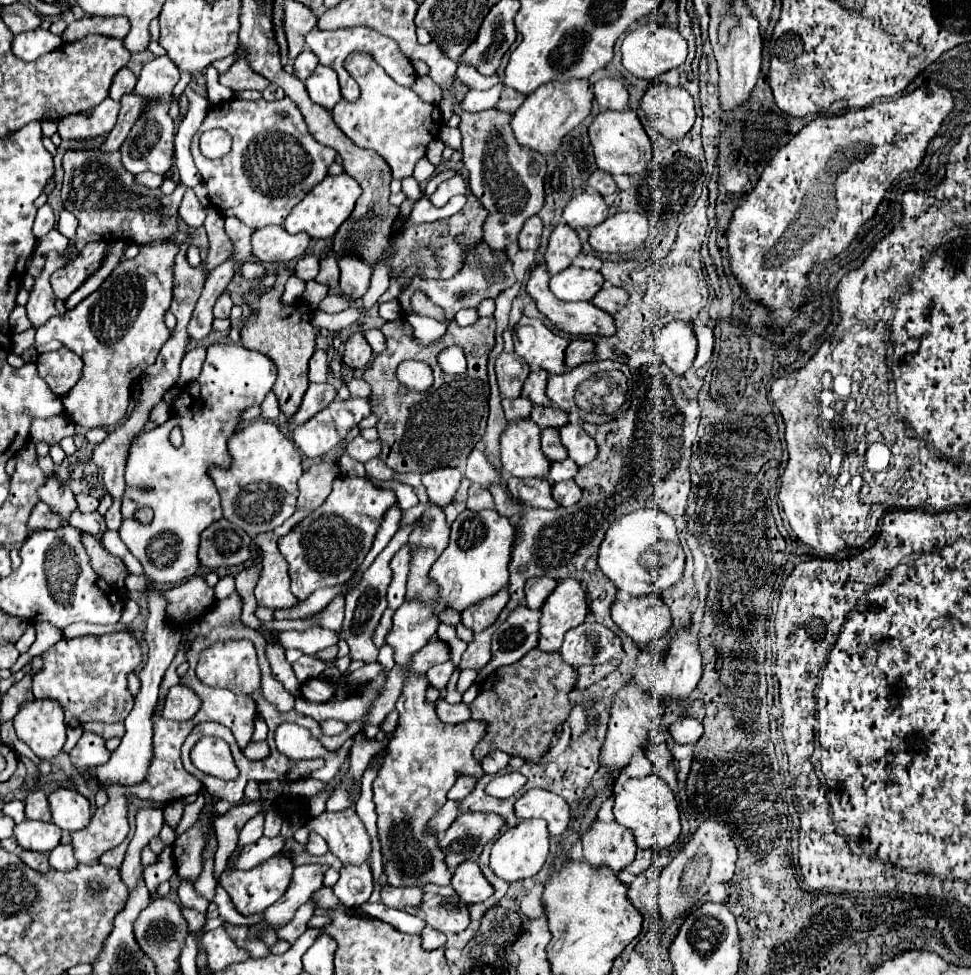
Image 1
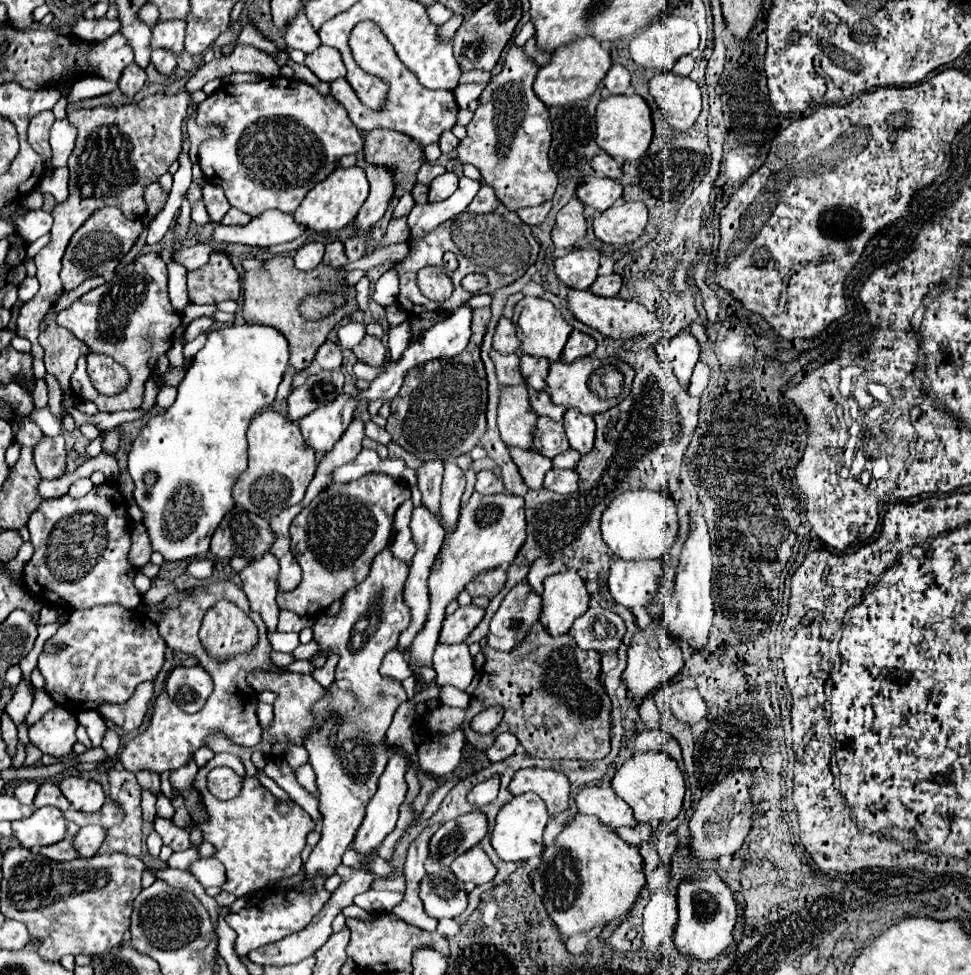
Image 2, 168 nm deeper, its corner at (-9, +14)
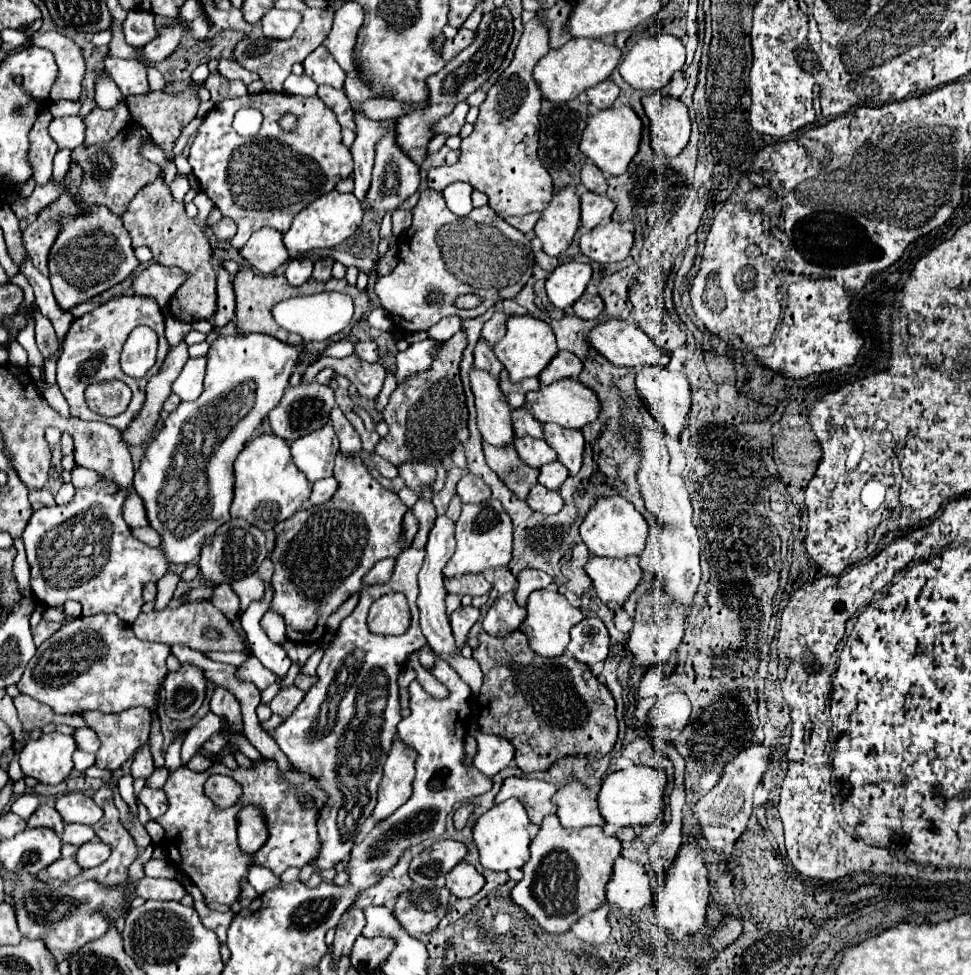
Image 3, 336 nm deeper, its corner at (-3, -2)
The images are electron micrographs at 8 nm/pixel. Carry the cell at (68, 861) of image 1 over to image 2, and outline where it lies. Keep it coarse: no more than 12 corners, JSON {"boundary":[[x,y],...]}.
{"boundary":[[85,826],[73,838],[79,856],[95,856],[105,830]]}

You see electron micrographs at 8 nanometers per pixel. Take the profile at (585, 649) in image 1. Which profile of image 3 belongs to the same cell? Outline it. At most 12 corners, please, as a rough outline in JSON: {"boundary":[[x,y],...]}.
{"boundary":[[599,618],[571,628],[567,654],[583,664],[601,662],[609,632]]}

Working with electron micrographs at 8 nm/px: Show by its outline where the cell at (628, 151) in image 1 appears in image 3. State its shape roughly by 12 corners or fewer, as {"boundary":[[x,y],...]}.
{"boundary":[[629,106],[587,118],[581,152],[619,176],[639,150],[641,120]]}

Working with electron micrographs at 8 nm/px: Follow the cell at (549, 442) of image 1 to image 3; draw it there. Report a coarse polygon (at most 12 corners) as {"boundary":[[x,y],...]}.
{"boundary":[[515,438],[519,458],[541,468],[557,458],[539,438]]}

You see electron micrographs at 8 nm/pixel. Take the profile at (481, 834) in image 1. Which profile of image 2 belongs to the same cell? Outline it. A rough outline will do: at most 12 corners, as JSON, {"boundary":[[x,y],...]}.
{"boundary":[[473,810],[441,824],[429,850],[443,868],[489,832]]}

